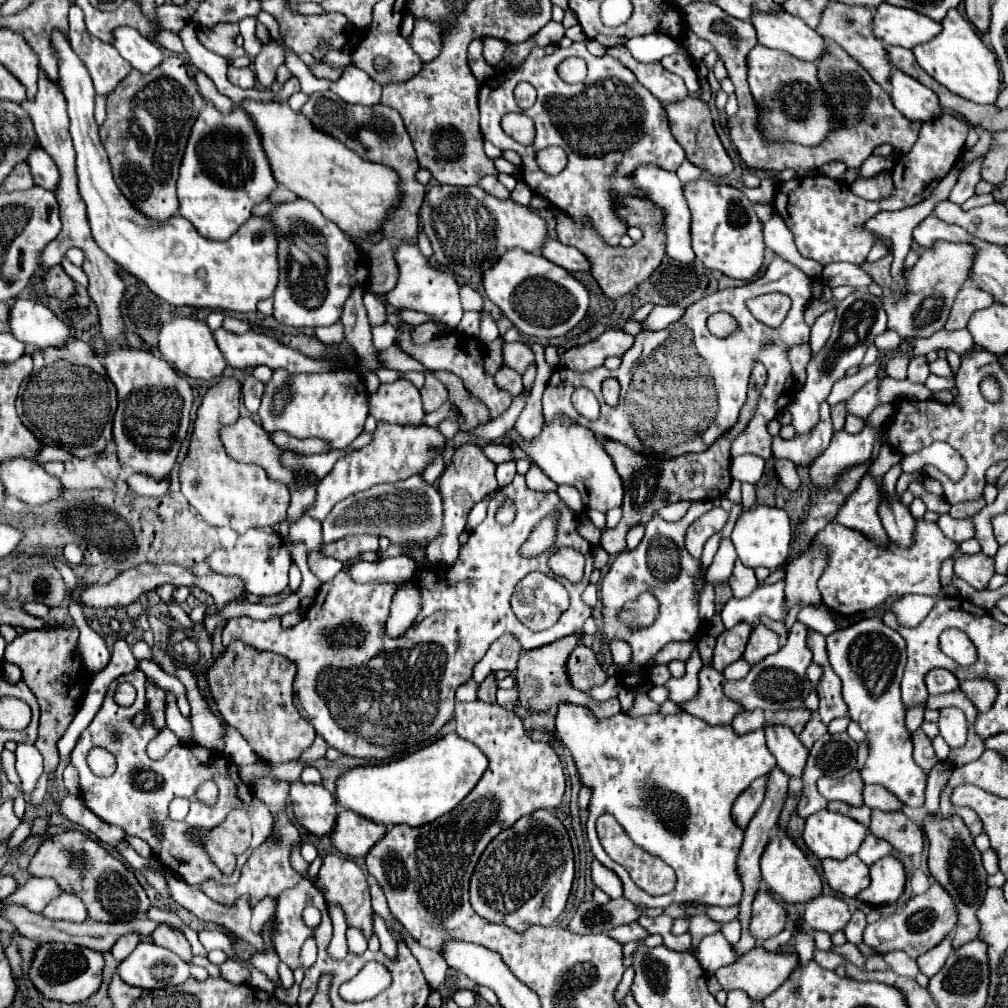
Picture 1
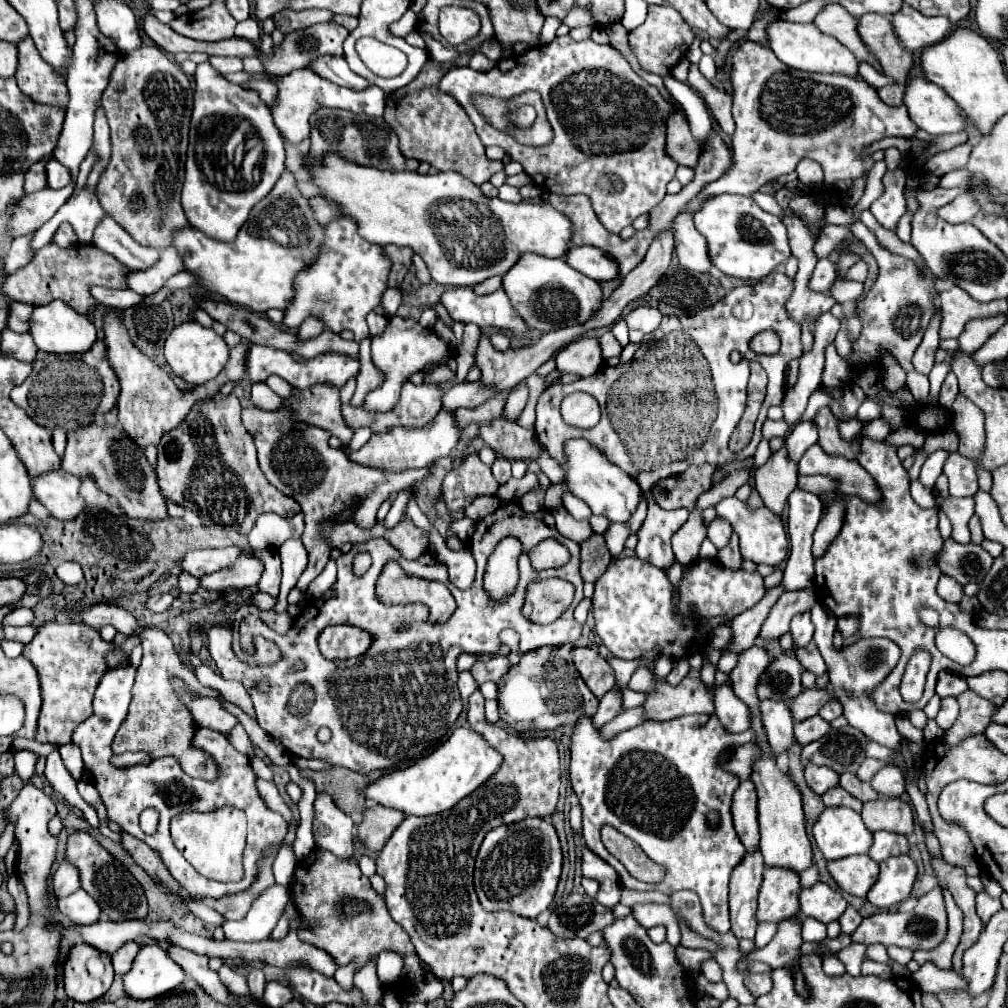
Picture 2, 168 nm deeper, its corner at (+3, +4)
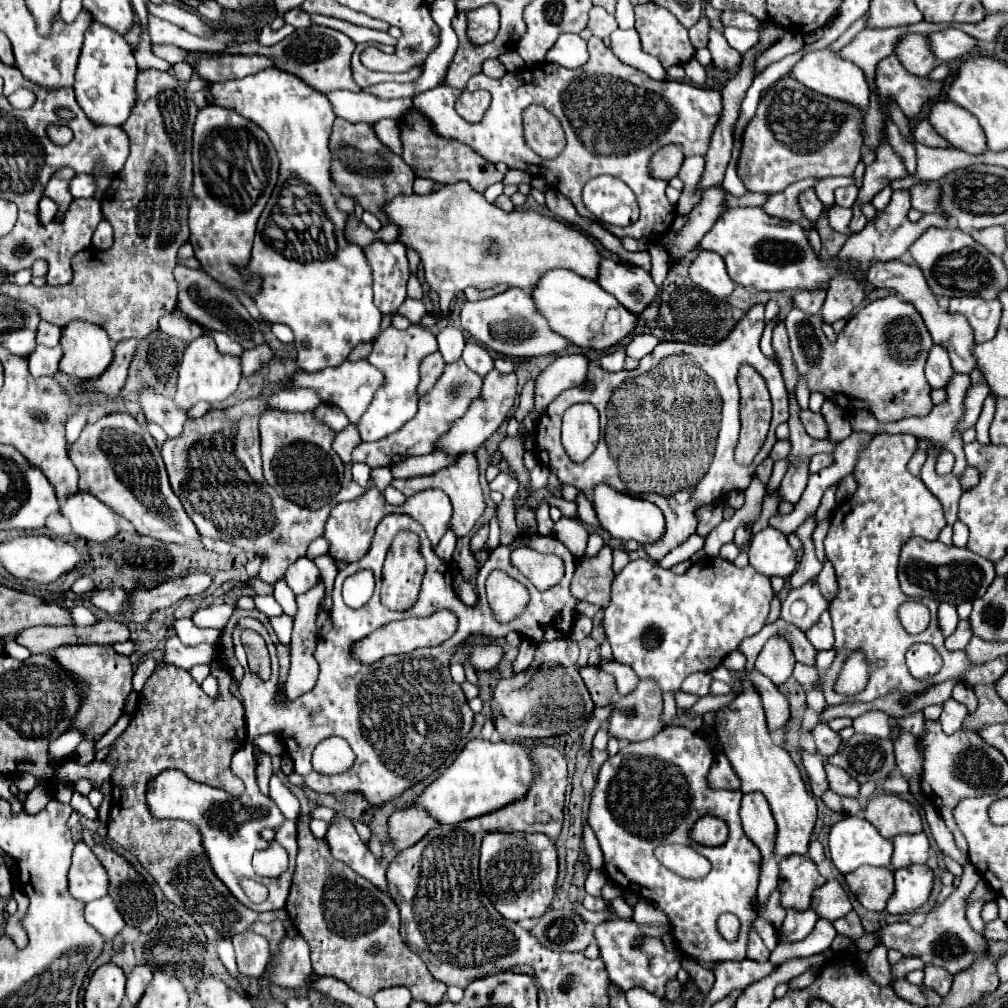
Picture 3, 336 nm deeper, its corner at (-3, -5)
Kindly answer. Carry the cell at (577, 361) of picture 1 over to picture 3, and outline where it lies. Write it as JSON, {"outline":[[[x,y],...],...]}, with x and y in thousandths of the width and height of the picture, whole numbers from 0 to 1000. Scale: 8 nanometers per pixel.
{"outline":[[[559,351],[545,361],[531,381],[531,409],[539,409],[545,399],[563,385],[574,383],[582,375],[584,355],[578,351]]]}

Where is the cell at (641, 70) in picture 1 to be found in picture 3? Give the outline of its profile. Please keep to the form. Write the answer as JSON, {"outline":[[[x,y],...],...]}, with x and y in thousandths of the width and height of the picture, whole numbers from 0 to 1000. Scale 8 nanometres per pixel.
{"outline":[[[648,2],[630,6],[630,28],[636,36],[638,52],[654,58],[658,67],[682,63],[689,56],[682,28],[662,10]]]}

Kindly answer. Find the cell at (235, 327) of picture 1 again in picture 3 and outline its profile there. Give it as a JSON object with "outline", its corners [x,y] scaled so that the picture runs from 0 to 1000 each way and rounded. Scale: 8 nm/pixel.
{"outline":[[[255,343],[249,347],[241,347],[239,351],[239,365],[241,365],[241,373],[249,373],[253,369],[257,369],[261,363],[265,363],[271,355],[271,349],[267,343]]]}

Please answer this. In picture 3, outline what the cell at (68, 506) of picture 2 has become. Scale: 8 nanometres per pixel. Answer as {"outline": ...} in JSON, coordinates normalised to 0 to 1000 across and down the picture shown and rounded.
{"outline":[[[76,486],[74,490],[61,496],[61,510],[68,514],[72,528],[78,534],[106,538],[118,528],[114,518],[116,510],[88,488]]]}

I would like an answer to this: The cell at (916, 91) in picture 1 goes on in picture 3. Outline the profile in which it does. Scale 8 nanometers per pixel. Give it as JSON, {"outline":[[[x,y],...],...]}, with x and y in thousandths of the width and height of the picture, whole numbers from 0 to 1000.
{"outline":[[[941,99],[928,101],[922,109],[920,119],[934,137],[938,137],[943,145],[951,149],[973,153],[979,147],[977,133],[969,117],[957,107],[949,105],[947,101],[941,101]]]}

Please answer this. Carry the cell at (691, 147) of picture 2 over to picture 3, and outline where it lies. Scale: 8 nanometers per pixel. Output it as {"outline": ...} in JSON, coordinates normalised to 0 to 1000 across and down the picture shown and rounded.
{"outline":[[[674,143],[658,145],[650,153],[650,157],[646,157],[646,163],[644,163],[646,175],[658,177],[658,179],[666,179],[666,177],[670,177],[674,173],[674,169],[678,165],[678,159],[680,159],[680,153],[678,153]]]}

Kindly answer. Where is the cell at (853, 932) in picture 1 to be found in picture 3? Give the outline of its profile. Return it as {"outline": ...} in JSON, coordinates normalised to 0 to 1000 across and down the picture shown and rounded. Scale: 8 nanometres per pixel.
{"outline":[[[844,903],[844,907],[840,907],[840,909],[832,911],[826,919],[828,919],[828,923],[830,923],[832,927],[840,929],[842,933],[852,933],[852,931],[858,927],[858,923],[856,923],[856,919],[854,919],[852,909],[850,909],[846,903]]]}

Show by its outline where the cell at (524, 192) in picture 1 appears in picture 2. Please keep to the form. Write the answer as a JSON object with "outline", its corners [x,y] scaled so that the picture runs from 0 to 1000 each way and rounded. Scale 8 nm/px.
{"outline":[[[500,183],[494,188],[494,195],[499,199],[508,201],[515,201],[518,199],[515,188],[504,183]]]}

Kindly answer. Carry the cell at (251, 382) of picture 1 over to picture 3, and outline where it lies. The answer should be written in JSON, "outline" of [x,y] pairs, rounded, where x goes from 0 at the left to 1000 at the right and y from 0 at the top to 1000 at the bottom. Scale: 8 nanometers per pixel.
{"outline":[[[311,387],[273,389],[267,397],[269,407],[281,407],[281,409],[309,409],[316,401],[318,401],[318,395]]]}

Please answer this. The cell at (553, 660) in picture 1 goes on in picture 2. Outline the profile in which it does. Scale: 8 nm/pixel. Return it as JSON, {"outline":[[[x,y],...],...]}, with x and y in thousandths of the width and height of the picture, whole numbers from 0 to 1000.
{"outline":[[[559,638],[555,642],[531,644],[529,648],[517,650],[515,658],[509,660],[495,678],[495,709],[511,725],[533,725],[533,723],[553,723],[557,719],[566,719],[580,709],[592,705],[594,693],[584,686],[576,670],[572,668],[566,654],[568,640]]]}

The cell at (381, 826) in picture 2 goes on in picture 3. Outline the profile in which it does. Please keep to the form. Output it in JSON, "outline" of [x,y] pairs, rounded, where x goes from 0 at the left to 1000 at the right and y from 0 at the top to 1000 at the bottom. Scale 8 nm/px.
{"outline":[[[410,800],[390,806],[384,817],[386,817],[388,839],[392,845],[398,845],[404,839],[416,835],[416,831],[420,831],[420,827],[424,827],[428,819],[434,819],[434,815],[422,804],[414,804]]]}

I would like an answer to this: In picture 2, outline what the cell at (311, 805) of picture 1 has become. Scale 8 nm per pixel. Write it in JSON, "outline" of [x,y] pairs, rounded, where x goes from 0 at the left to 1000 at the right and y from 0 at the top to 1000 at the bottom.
{"outline":[[[316,787],[313,793],[311,828],[314,840],[328,844],[340,854],[352,850],[350,813],[344,807],[340,807],[324,787]]]}

